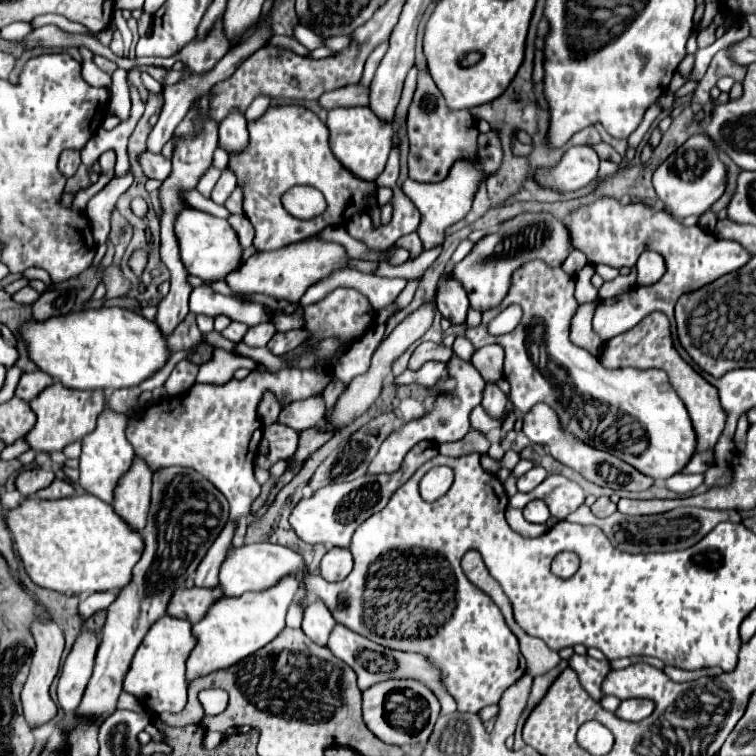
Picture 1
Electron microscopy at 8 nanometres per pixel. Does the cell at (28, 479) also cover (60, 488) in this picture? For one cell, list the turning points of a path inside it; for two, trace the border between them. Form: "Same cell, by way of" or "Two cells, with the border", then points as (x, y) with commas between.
Two cells, with the border (35, 495), (39, 490), (47, 488), (47, 486), (51, 486), (51, 484), (56, 479)

